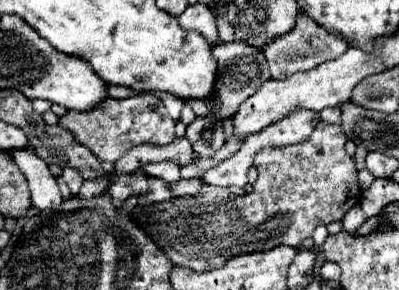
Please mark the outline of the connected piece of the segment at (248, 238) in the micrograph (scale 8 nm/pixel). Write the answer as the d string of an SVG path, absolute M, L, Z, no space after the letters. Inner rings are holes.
M320 122L312 138L308 138L298 146L260 150L253 163L258 171L254 190L240 196L228 192L226 188L214 188L202 182L200 178L166 184L158 178L148 178L144 172L116 176L112 178L112 184L108 186L108 190L112 194L112 202L116 208L120 208L130 194L140 196L138 208L134 210L134 218L150 234L150 238L154 238L154 242L168 254L172 264L188 266L194 270L212 270L212 268L222 268L230 258L240 254L262 252L262 250L276 248L280 244L298 248L304 238L312 236L318 224L330 224L330 222L342 220L352 204L350 188L358 190L358 182L356 182L358 170L354 166L354 160L348 156L344 144L346 144L346 136L342 134L340 126Z

